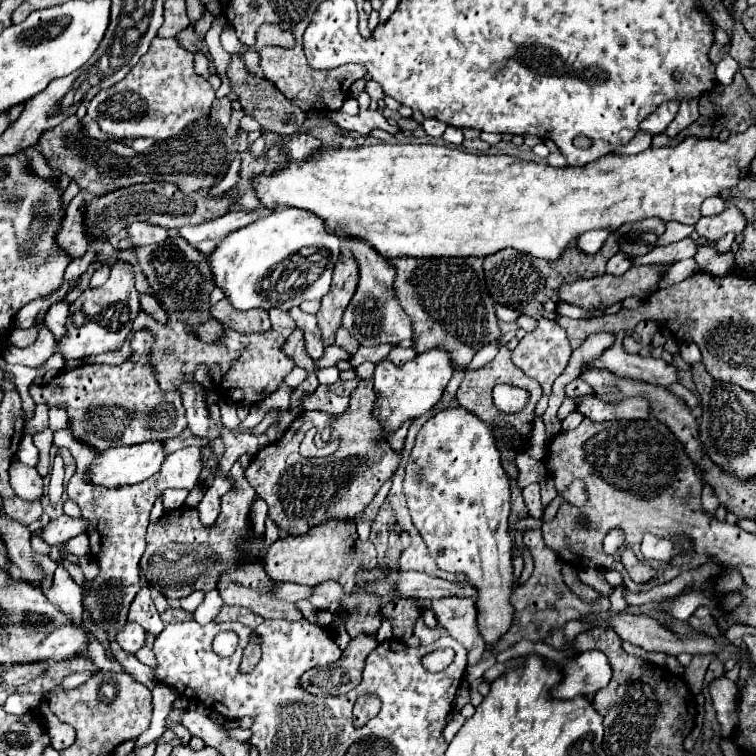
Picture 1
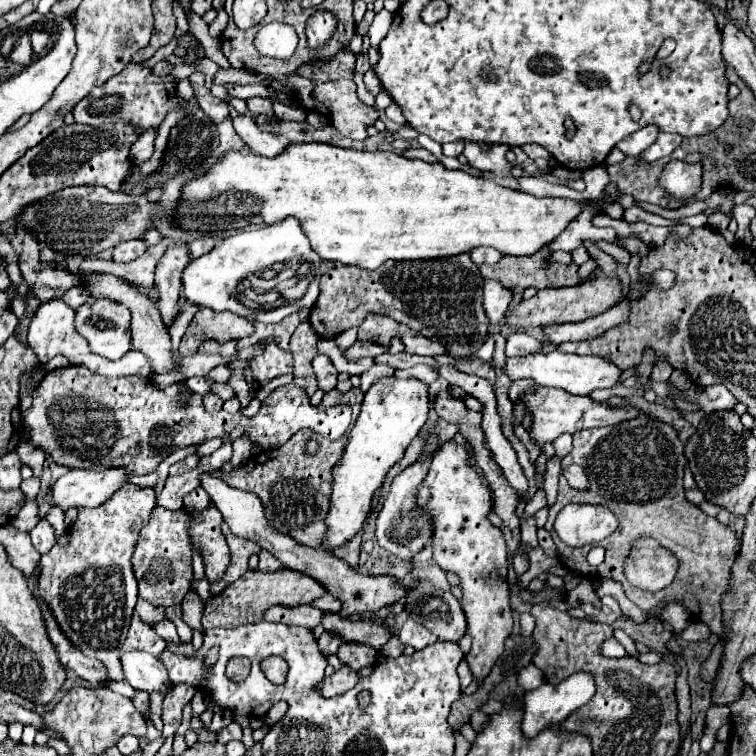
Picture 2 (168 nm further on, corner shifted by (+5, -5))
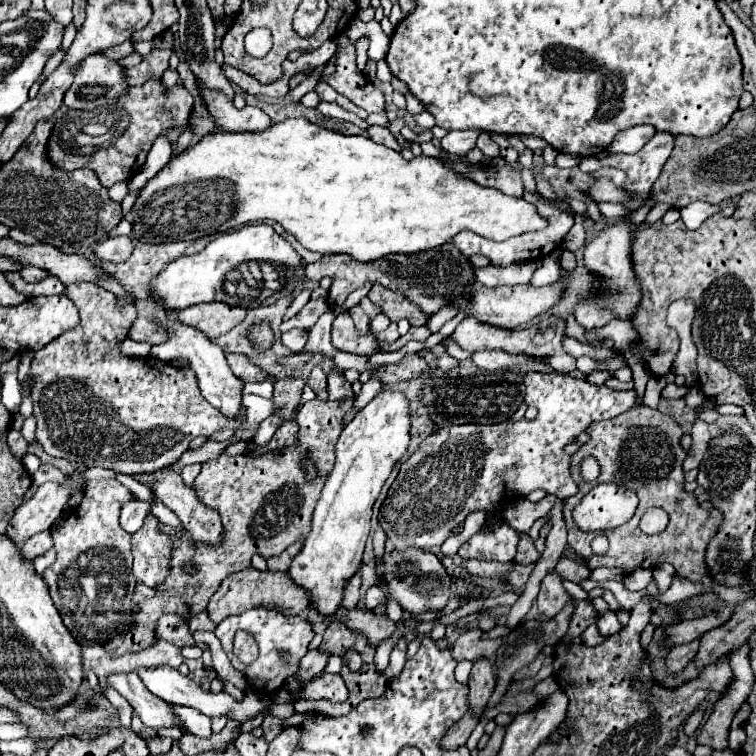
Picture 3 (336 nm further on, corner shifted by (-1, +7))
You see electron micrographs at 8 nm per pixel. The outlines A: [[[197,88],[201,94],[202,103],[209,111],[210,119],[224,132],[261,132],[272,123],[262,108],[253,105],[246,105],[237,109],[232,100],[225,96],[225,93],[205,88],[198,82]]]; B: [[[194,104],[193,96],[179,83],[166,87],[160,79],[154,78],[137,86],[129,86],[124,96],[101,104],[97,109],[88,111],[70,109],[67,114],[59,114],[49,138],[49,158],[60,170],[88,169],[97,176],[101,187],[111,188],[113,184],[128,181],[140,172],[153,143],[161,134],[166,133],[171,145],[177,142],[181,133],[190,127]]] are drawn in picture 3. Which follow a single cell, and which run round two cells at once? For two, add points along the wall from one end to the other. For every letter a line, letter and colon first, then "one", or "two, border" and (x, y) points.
A: one
B: one

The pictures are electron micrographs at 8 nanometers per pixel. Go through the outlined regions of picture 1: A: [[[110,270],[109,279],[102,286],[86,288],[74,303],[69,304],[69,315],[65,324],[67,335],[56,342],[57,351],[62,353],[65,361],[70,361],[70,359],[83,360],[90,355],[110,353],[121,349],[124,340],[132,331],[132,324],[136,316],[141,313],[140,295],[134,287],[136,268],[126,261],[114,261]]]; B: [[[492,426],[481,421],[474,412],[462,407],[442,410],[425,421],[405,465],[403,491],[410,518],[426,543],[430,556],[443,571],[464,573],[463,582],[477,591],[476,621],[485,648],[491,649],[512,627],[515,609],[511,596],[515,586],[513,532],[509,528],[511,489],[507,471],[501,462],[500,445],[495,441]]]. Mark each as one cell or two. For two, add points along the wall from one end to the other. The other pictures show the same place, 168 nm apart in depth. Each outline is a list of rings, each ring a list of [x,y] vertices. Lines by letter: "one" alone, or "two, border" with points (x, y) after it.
A: one
B: one

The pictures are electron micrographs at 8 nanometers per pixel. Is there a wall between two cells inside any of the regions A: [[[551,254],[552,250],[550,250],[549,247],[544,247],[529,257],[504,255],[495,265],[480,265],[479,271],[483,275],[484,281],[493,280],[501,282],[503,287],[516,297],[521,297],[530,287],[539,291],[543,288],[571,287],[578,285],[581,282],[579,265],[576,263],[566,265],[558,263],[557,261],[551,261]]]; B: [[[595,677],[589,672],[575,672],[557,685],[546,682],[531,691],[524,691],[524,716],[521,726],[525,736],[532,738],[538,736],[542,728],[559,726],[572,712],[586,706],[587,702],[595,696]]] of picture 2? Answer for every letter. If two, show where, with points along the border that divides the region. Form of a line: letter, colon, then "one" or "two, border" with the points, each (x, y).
A: one
B: one

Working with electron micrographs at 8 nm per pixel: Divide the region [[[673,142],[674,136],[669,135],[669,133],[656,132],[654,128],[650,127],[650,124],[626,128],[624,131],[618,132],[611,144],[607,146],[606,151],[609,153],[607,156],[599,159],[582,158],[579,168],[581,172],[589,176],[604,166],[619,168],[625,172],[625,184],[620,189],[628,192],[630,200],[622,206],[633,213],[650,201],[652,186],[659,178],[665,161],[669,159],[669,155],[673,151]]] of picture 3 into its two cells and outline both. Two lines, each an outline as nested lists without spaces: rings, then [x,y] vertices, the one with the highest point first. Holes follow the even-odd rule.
[[[642,124],[637,127],[626,128],[618,132],[606,151],[609,154],[635,154],[645,146],[656,131],[650,124]]]
[[[656,132],[655,135],[647,141],[645,146],[635,154],[607,154],[607,156],[599,159],[595,159],[594,157],[582,158],[579,168],[581,172],[589,176],[592,176],[593,172],[596,172],[604,166],[619,168],[619,170],[625,172],[625,184],[623,184],[620,189],[628,192],[630,200],[622,206],[633,213],[650,201],[652,186],[657,178],[659,178],[665,161],[669,159],[669,155],[673,151],[673,142],[674,136],[669,135],[669,133]]]

